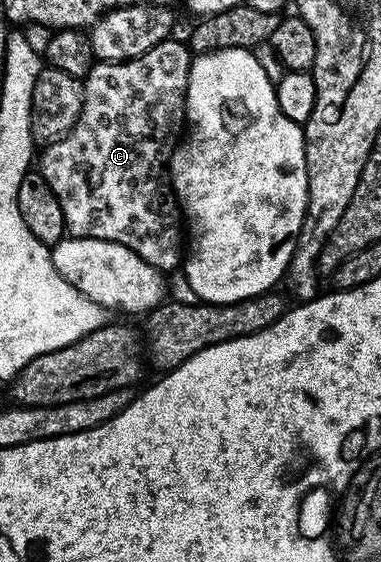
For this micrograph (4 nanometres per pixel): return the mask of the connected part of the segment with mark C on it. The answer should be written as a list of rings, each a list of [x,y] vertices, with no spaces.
[[[166,39],[159,42],[151,51],[147,51],[141,57],[133,57],[129,61],[97,61],[93,69],[83,78],[85,94],[83,95],[83,111],[75,123],[75,127],[63,139],[44,146],[39,157],[39,171],[47,179],[51,191],[55,191],[55,199],[59,199],[59,207],[63,207],[63,219],[66,230],[75,237],[94,237],[104,241],[123,243],[123,247],[131,247],[135,255],[139,255],[147,263],[155,268],[168,271],[182,264],[183,261],[183,214],[180,205],[177,204],[177,194],[173,192],[173,179],[169,176],[169,161],[173,158],[173,150],[179,144],[179,138],[183,133],[185,120],[185,96],[187,95],[187,83],[189,72],[193,66],[194,54],[184,40],[173,41]]]

